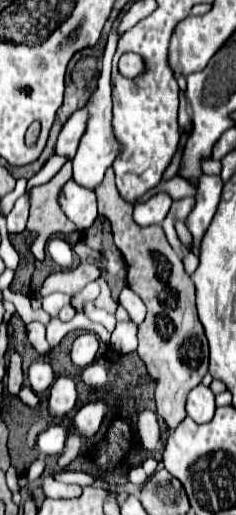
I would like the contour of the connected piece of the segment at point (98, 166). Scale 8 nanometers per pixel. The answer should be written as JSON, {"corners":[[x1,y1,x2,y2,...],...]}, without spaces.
{"corners":[[114,24,112,32,110,32,110,38,106,42,104,62,102,62,102,72,100,72,100,78,98,78,98,86,96,86,96,90,92,92,92,96,88,100,88,108,90,108,88,126,84,130,84,136,80,138,78,152,72,158,72,178,80,186,86,186,90,190,94,190,102,182,106,168,112,166,114,158,120,152,120,144,116,142,116,138,112,134,112,98,110,98,110,64,112,64,112,56,114,56,116,44,118,44,118,34,116,34,116,24]]}

